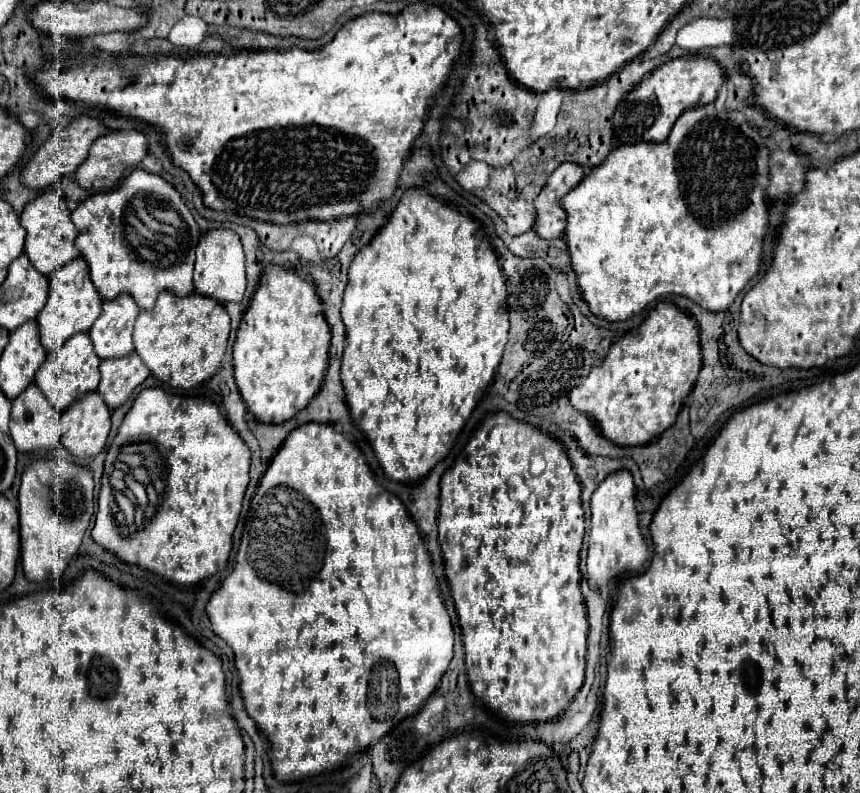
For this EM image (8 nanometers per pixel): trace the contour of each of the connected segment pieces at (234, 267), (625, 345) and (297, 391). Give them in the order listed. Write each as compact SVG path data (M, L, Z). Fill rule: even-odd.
M212 229L196 245L196 267L194 267L194 287L200 295L212 297L220 303L234 301L240 303L246 291L244 275L244 251L240 237L232 229Z
M658 303L642 321L638 331L618 339L606 359L590 371L590 375L570 391L570 403L596 421L602 435L618 445L646 445L666 431L684 405L684 399L692 391L698 371L702 367L700 331L698 323L674 303Z
M268 265L260 275L260 285L240 321L236 341L232 345L234 379L248 411L260 423L284 423L292 419L298 411L306 407L306 403L310 403L310 399L322 385L328 367L328 349L330 325L326 323L324 303L318 293L318 287L300 277L294 269Z

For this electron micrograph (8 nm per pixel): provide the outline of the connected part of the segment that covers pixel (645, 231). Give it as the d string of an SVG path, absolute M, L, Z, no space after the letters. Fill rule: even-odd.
M708 103L704 107L692 107L684 111L676 125L670 131L670 137L664 143L634 143L634 145L620 145L616 147L606 163L598 165L590 175L582 179L582 183L566 195L564 209L568 213L568 227L566 227L566 243L570 249L572 257L572 267L578 275L578 287L582 291L582 297L588 301L592 313L608 319L608 321L624 321L640 313L648 303L654 299L662 297L664 293L676 293L676 295L686 295L700 307L708 311L726 311L736 295L758 275L762 267L762 245L764 245L764 235L770 227L770 205L768 205L768 185L770 185L770 155L772 151L766 147L766 135L752 125L750 121L742 119L738 113L730 111L720 111L714 107L714 103Z

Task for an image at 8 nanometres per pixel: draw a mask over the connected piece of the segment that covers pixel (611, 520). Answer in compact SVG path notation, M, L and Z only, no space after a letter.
M628 469L608 475L592 493L590 499L590 535L588 535L588 581L592 587L606 585L622 571L638 571L648 559L648 545L638 527L636 511L636 485Z

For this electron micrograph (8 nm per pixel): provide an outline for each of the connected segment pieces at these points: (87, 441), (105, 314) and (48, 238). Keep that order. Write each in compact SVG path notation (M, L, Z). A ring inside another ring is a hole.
M90 391L60 415L60 423L64 431L62 445L72 455L98 455L110 433L110 409L98 391Z
M120 293L118 297L102 303L102 313L88 331L100 359L124 357L134 351L132 327L138 315L140 307L128 293Z
M42 193L36 199L32 199L30 203L26 203L26 207L20 215L20 223L26 229L24 253L30 257L32 265L40 273L50 277L50 271L56 271L58 267L74 261L80 255L74 247L74 239L78 235L78 229L70 221L70 211L68 211L64 199L58 197L56 193Z

